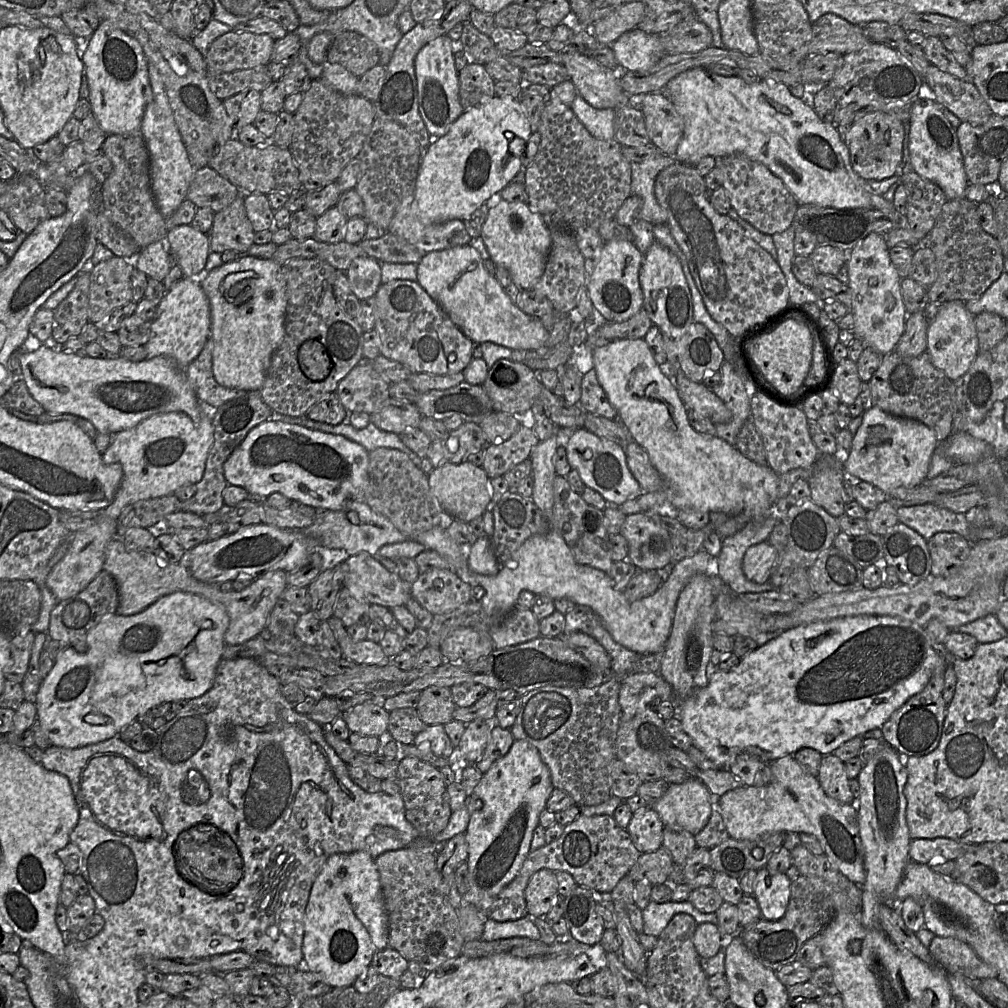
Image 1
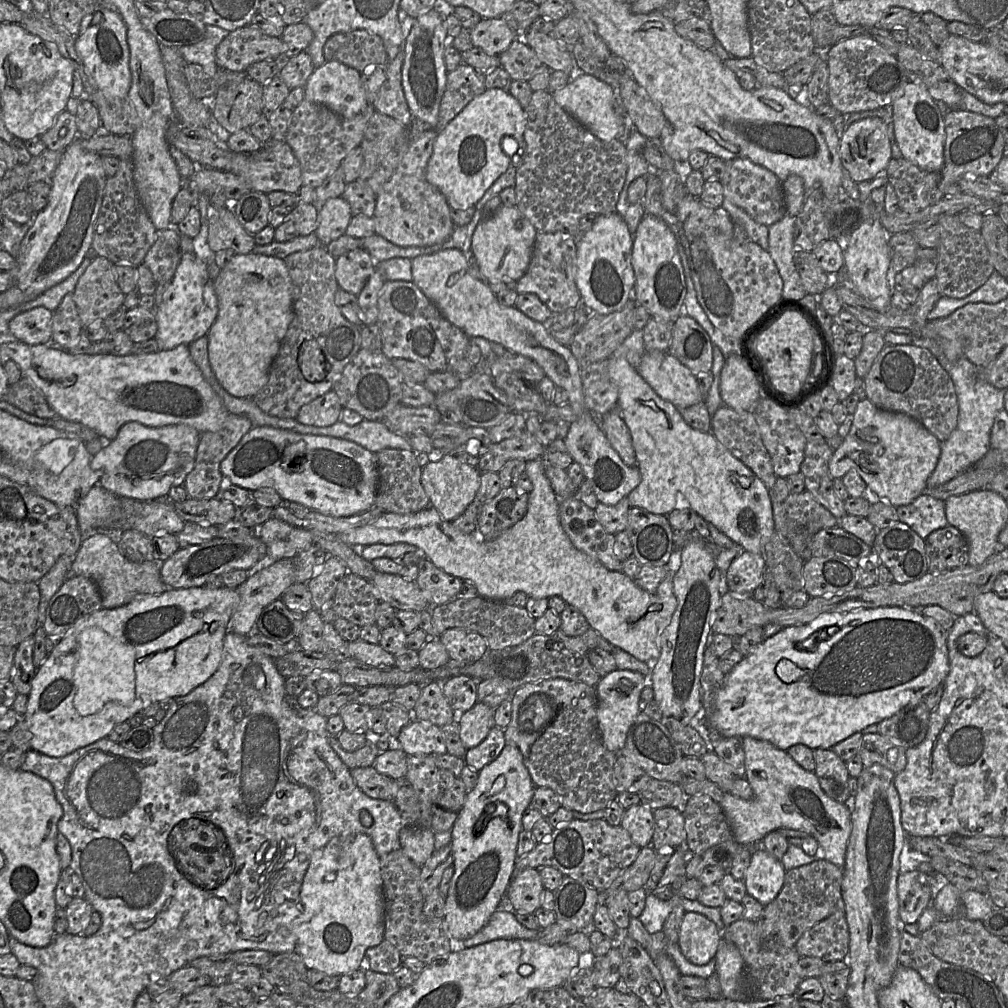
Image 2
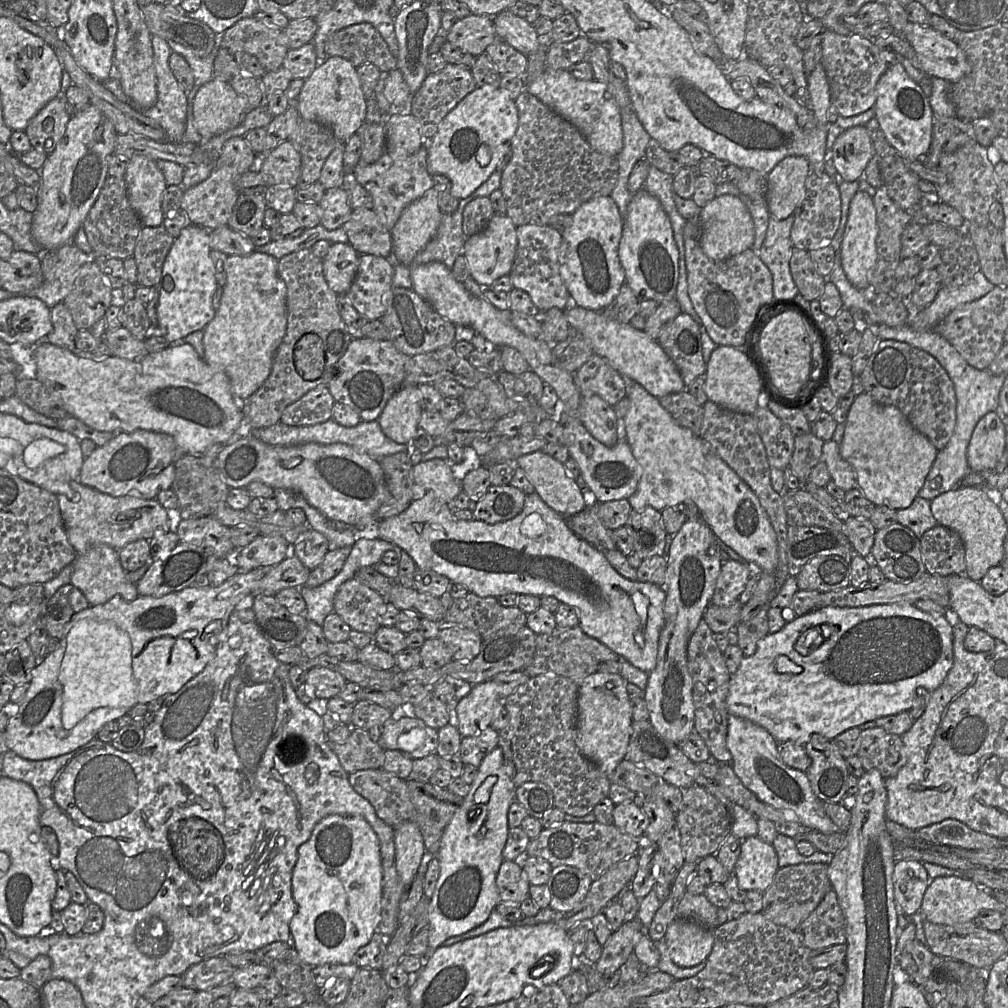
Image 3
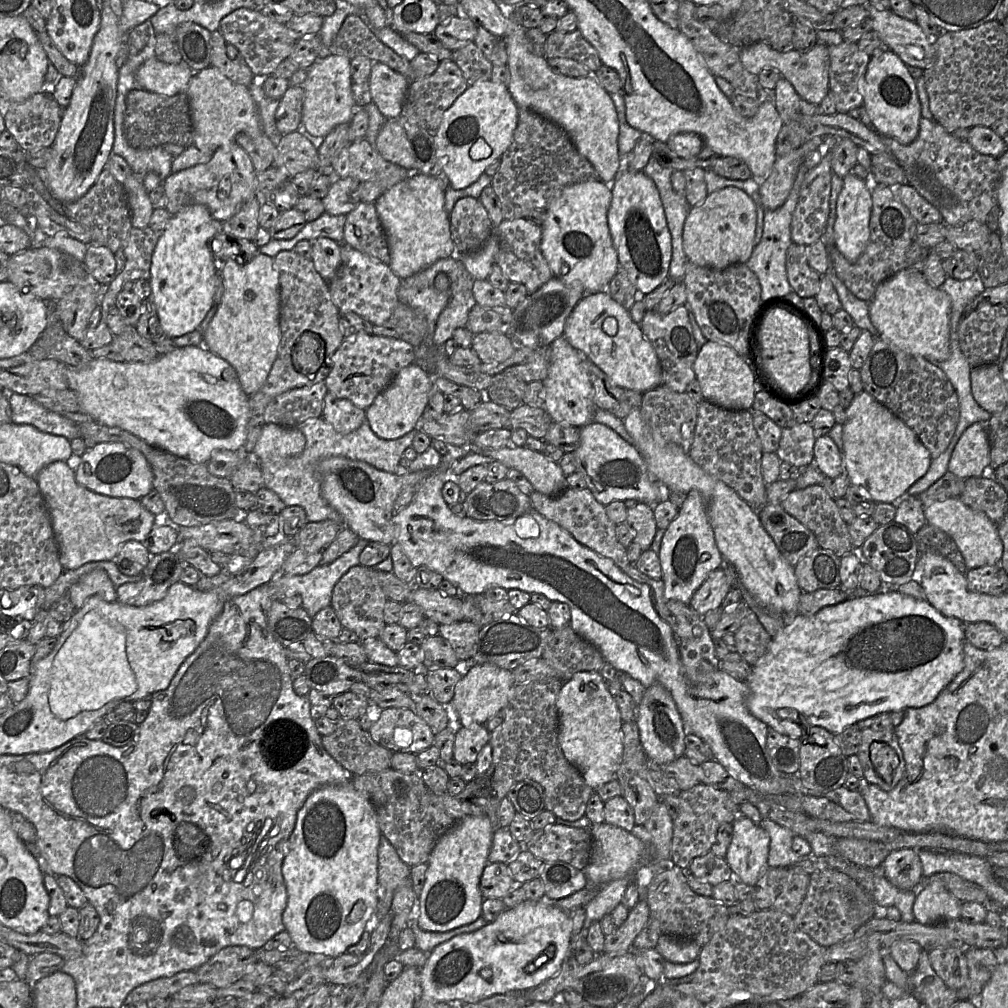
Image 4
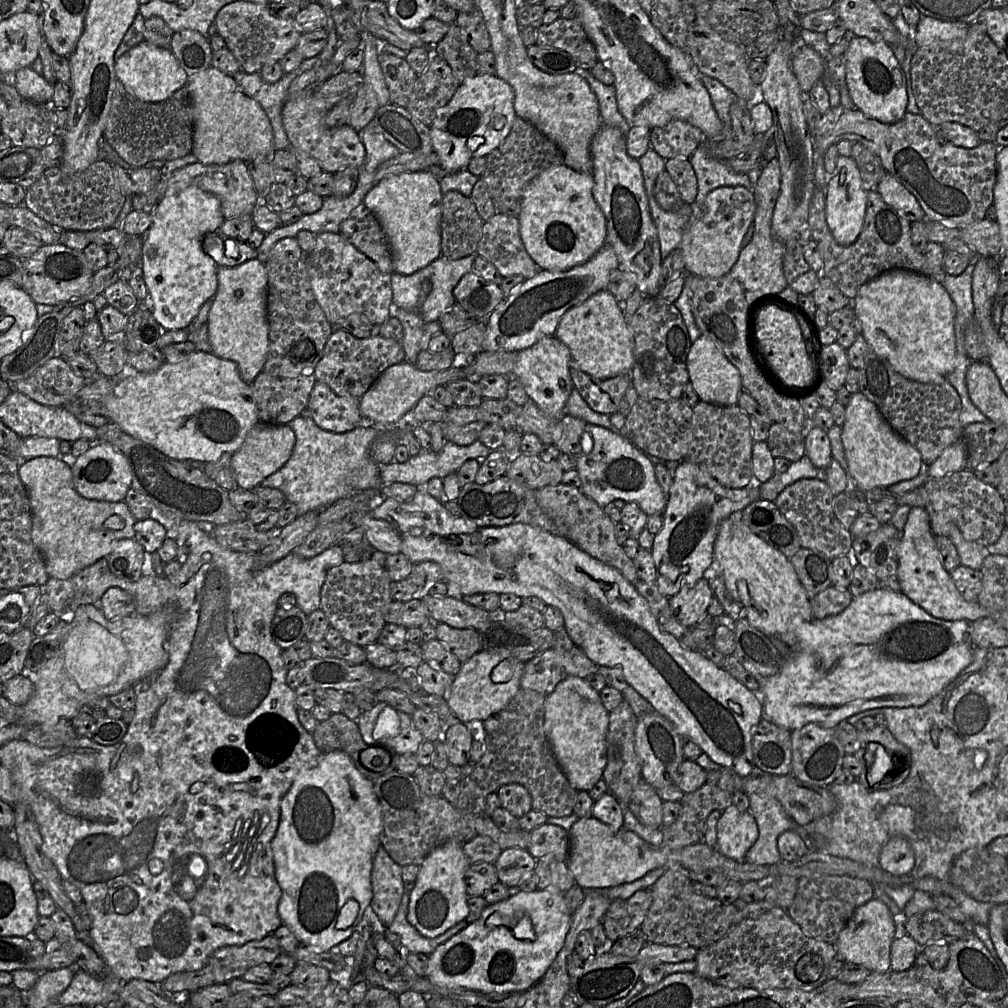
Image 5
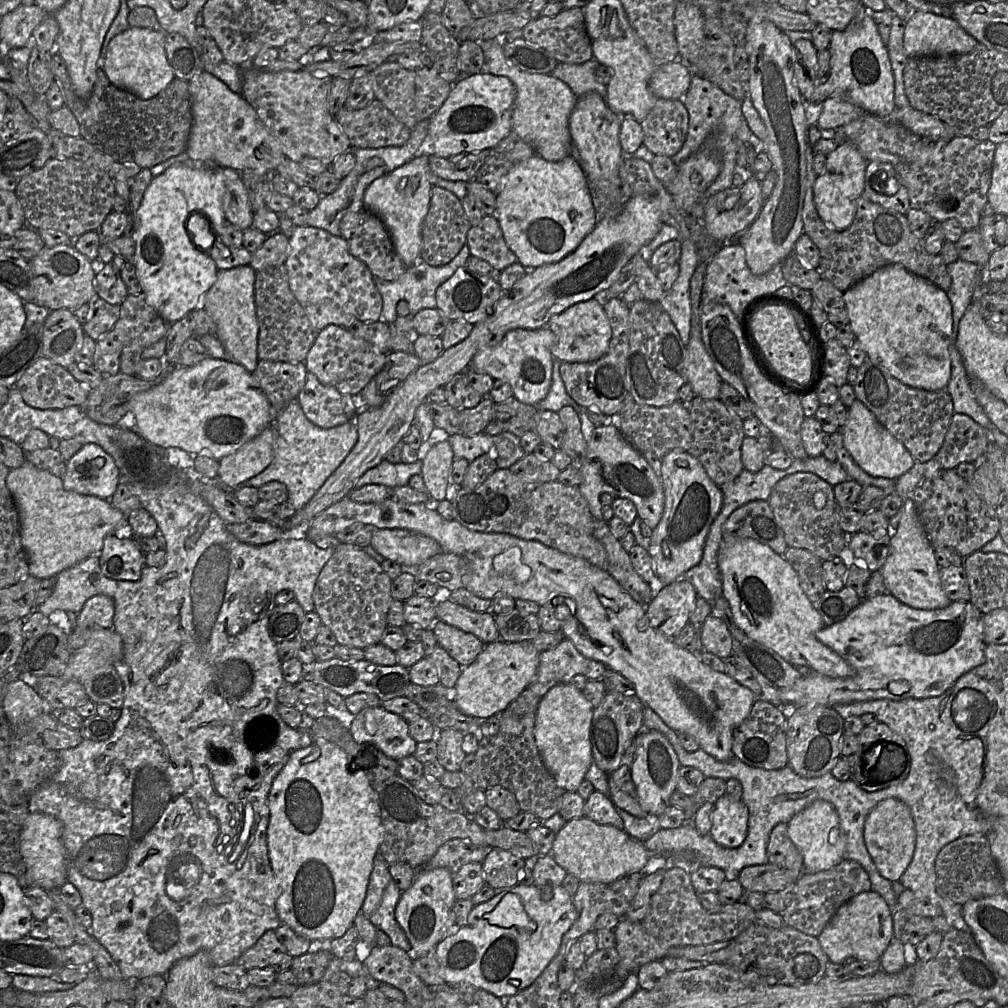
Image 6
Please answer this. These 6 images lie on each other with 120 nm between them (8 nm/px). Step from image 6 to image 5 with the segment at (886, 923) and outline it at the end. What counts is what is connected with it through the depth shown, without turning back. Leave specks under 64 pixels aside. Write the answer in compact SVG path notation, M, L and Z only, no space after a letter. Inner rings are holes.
M873 898L858 907L840 932L835 947L844 962L859 964L870 972L884 973L891 970L891 944L900 933L900 921L879 899Z

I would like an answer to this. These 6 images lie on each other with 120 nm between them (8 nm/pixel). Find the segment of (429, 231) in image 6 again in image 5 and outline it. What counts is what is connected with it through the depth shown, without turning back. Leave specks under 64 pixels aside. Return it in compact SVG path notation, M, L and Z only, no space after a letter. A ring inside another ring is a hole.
M458 191L442 197L441 256L457 260L475 254L484 220L470 199Z

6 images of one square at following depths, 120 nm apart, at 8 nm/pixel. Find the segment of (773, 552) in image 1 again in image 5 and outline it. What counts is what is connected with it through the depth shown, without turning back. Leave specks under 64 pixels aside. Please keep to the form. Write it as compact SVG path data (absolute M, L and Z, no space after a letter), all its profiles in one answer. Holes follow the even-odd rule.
M702 577L693 586L684 587L669 597L669 605L676 619L683 626L691 627L707 614L713 597L709 580Z

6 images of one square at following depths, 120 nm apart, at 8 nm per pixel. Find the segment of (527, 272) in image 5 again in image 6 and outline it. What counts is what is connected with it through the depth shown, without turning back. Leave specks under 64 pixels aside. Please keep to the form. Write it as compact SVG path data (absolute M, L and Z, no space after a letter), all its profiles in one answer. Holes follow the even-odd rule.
M485 215L481 222L467 233L471 255L483 259L499 271L518 262L516 255L507 246L498 220Z

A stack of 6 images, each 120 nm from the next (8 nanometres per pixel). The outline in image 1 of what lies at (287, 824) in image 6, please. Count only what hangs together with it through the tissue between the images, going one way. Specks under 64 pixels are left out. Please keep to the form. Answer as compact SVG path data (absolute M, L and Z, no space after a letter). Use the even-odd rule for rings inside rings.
M365 851L331 855L312 885L306 906L301 944L302 967L320 976L331 988L349 987L370 966L374 955L386 947L388 916L375 859Z

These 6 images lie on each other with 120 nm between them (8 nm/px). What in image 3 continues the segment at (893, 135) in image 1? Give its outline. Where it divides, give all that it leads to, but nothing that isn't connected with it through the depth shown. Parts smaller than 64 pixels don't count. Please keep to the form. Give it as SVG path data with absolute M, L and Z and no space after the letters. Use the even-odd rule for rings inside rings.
M855 126L842 133L830 151L836 171L844 181L853 182L864 172L875 155L870 133L865 126Z

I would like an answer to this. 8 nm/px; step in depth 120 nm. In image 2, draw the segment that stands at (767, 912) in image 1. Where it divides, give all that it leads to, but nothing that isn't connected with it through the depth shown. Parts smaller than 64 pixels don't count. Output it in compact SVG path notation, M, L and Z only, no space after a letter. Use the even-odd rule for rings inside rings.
M757 847L752 851L750 864L743 879L747 894L763 906L769 904L780 892L785 872L781 861L762 847Z

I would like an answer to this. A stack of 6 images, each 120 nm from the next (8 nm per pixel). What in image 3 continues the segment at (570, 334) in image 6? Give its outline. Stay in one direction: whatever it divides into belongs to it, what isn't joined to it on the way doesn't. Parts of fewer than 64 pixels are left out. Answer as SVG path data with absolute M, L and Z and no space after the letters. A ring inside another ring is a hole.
M576 304L564 311L570 327L577 329L589 342L594 354L606 358L623 377L639 383L651 395L660 398L687 390L674 362L644 330L606 317L601 311L588 310Z

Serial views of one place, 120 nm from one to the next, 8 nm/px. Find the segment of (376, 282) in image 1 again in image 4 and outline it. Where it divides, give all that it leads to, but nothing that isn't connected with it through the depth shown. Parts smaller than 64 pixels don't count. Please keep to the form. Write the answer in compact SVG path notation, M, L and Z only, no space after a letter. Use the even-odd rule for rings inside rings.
M320 237L312 242L312 261L321 277L329 282L335 276L341 263L341 243Z

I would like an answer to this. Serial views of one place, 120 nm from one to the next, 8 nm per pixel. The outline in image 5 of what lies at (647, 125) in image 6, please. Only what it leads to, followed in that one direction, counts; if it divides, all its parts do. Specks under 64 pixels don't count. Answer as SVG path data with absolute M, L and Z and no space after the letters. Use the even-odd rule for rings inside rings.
M672 120L662 127L654 127L650 130L650 147L664 159L687 158L705 142L703 133L692 124L682 120Z

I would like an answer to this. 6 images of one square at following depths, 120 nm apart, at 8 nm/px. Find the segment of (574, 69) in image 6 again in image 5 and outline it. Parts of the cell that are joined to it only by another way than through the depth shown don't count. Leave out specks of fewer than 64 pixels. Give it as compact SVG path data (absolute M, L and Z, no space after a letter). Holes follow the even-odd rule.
M578 68L575 73L581 75L587 81L591 90L595 94L599 104L599 111L603 125L617 127L626 136L631 126L629 126L619 112L614 86L601 83L589 70Z

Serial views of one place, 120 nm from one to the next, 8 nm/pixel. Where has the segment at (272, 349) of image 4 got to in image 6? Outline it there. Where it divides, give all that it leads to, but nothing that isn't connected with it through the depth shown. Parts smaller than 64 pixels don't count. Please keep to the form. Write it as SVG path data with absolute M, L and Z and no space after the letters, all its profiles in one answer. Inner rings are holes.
M250 265L218 269L217 279L202 299L203 309L215 325L215 336L223 344L230 360L253 373L257 367L259 324L256 316L254 285L256 270Z

